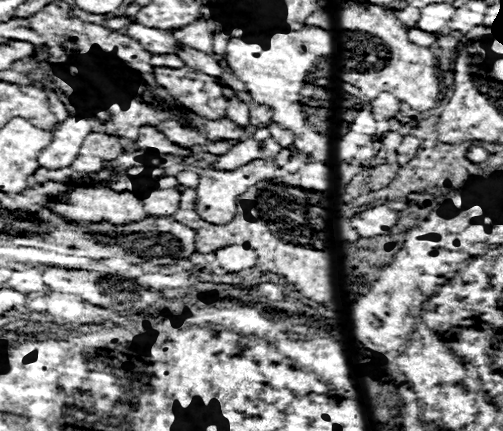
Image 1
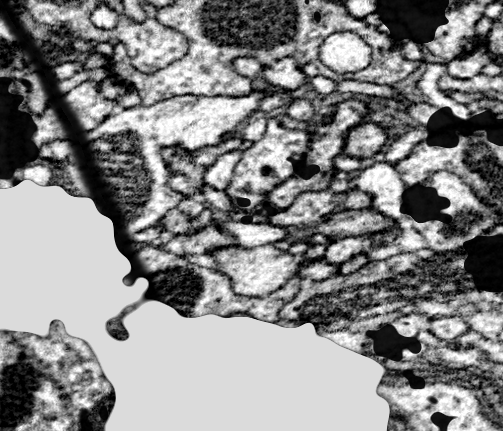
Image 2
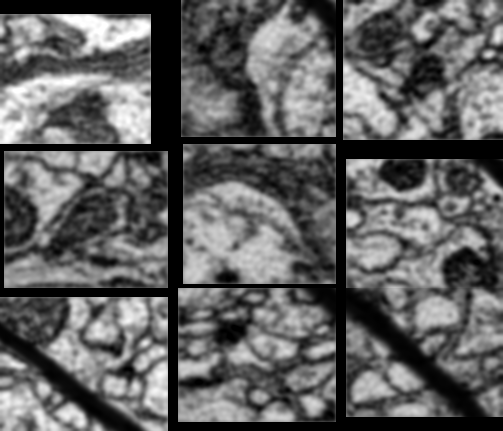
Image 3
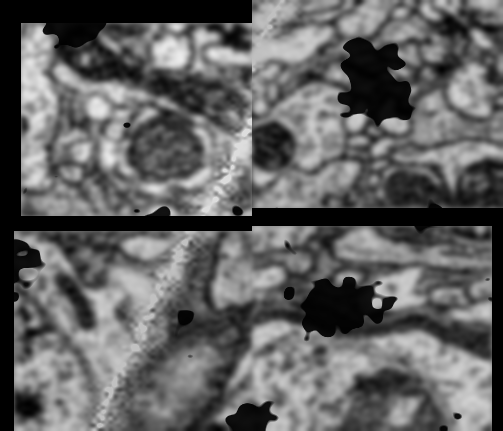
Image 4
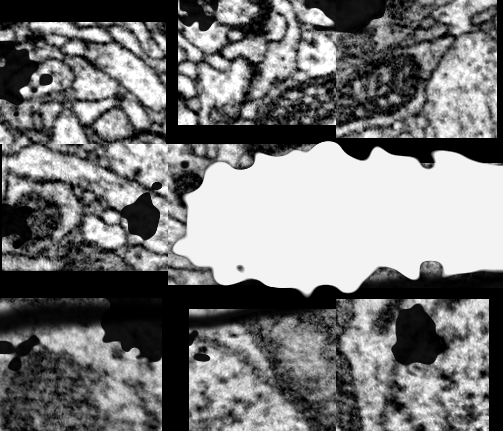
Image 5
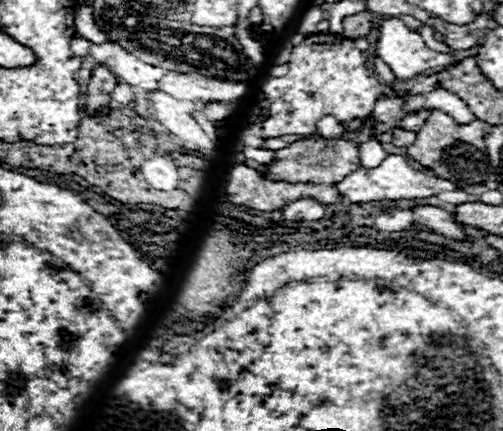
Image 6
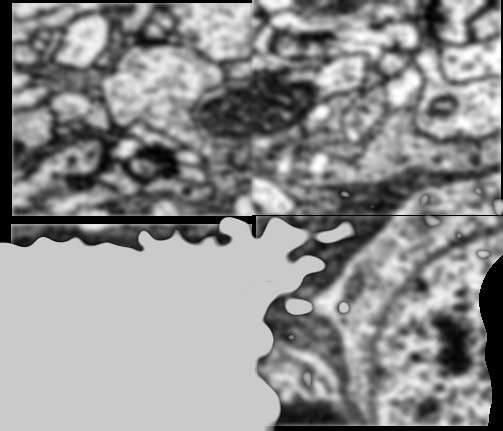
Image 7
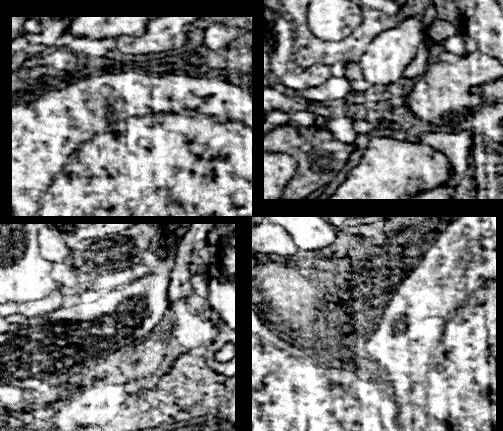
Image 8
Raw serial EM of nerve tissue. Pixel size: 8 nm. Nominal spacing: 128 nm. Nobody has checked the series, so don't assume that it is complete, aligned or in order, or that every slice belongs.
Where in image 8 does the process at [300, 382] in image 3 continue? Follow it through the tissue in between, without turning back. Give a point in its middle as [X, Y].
[439, 30]

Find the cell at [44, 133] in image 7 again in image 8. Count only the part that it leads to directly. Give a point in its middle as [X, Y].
[320, 157]

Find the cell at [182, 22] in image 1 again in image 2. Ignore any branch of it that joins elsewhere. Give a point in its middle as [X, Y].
[284, 74]

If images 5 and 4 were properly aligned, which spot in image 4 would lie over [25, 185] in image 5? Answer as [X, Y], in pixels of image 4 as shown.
[436, 167]

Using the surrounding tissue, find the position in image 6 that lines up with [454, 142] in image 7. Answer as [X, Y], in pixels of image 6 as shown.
[35, 139]

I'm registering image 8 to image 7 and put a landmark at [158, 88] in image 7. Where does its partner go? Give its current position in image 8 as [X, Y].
[461, 105]

